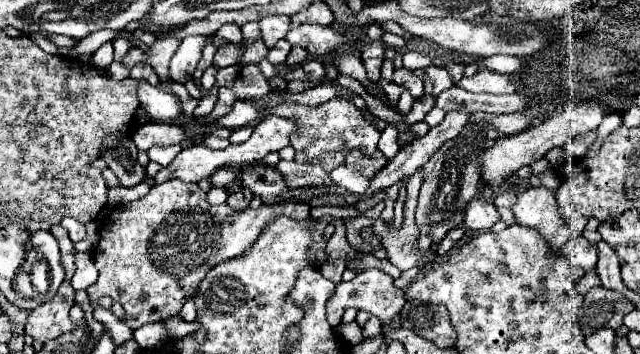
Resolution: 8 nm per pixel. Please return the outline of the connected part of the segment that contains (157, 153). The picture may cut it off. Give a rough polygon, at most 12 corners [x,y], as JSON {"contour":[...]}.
{"contour":[[154,145],[150,161],[166,167],[174,161],[180,145]]}

